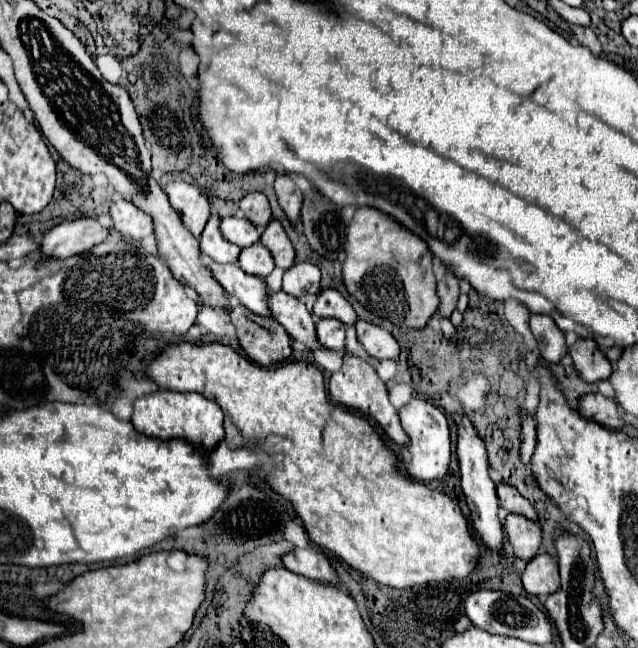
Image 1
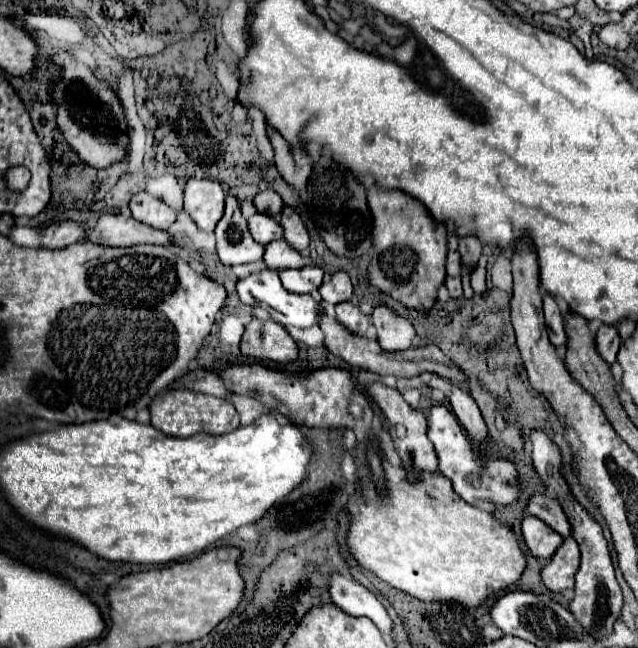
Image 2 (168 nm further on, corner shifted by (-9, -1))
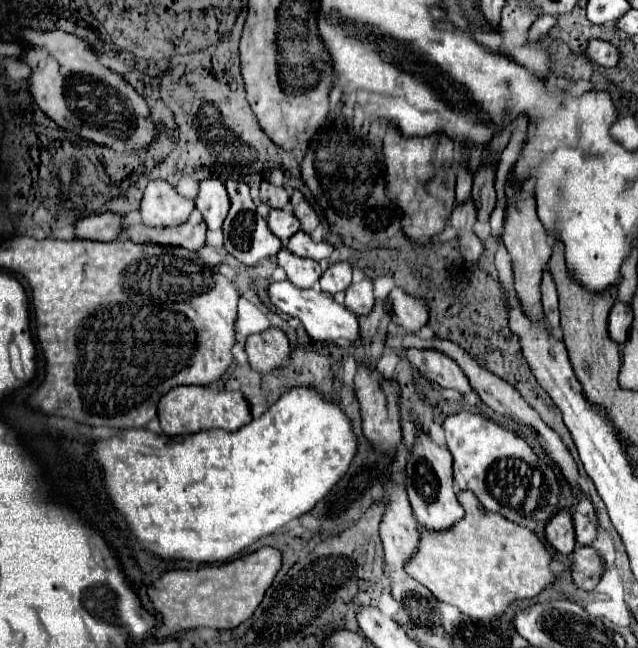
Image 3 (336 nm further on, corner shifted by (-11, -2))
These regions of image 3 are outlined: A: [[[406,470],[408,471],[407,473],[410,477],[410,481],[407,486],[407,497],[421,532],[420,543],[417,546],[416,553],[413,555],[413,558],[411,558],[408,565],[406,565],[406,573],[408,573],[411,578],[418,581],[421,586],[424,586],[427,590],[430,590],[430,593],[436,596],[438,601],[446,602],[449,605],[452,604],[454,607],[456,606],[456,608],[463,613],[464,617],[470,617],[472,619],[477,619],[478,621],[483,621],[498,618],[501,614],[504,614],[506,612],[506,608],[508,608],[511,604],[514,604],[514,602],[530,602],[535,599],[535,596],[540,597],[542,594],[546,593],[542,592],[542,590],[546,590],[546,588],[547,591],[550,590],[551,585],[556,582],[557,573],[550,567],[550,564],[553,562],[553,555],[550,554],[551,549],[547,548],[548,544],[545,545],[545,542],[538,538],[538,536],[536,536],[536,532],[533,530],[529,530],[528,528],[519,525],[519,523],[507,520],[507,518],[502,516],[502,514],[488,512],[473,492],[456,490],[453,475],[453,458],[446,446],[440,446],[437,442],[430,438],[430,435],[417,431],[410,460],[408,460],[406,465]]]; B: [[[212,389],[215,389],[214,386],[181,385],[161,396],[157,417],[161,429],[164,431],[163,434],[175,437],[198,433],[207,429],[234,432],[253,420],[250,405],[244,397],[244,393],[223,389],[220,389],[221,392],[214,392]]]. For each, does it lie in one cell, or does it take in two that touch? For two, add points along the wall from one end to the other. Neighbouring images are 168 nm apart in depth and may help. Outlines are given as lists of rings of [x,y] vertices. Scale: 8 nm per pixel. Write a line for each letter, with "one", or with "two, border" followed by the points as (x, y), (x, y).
A: two, border (458, 491), (457, 499), (464, 514), (453, 525), (439, 531), (419, 527)
B: one

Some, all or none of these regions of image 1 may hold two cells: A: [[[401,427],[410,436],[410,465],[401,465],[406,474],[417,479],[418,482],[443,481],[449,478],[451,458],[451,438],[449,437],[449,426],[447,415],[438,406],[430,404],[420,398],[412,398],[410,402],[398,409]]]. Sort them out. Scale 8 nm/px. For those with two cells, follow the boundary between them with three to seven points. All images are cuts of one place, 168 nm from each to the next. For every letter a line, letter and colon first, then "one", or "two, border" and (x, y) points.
A: one

